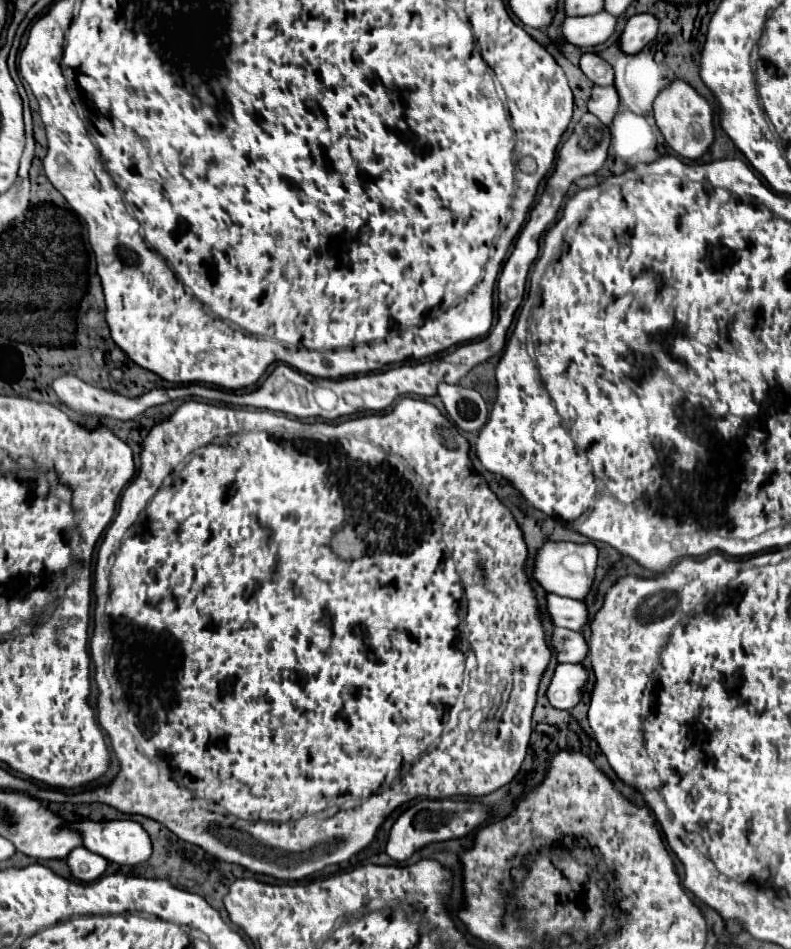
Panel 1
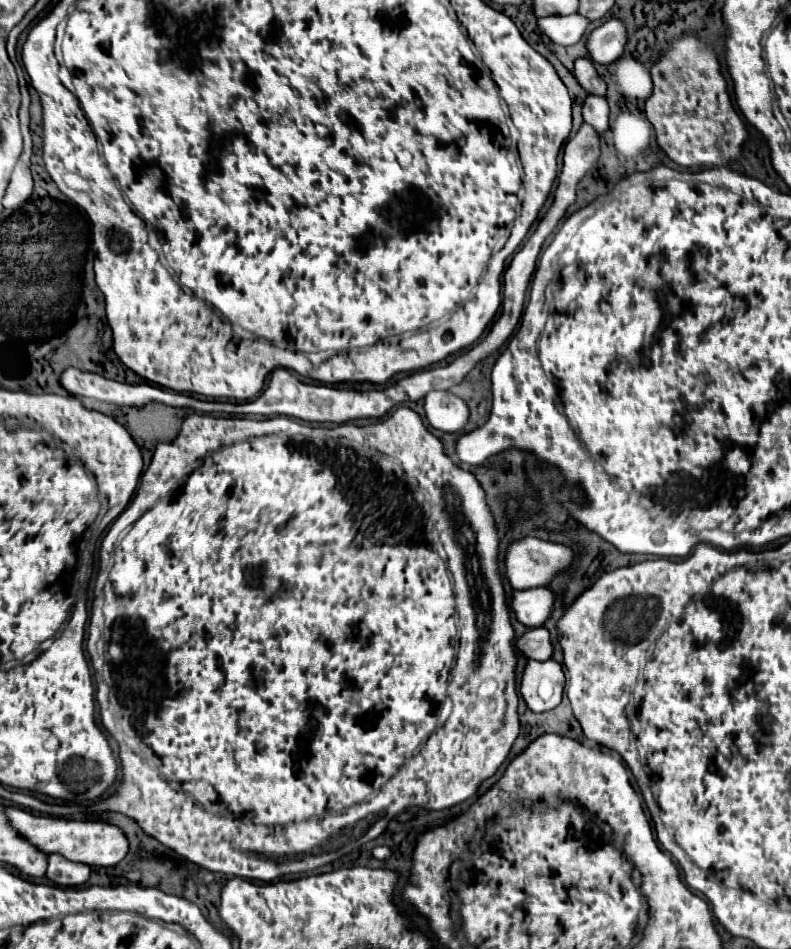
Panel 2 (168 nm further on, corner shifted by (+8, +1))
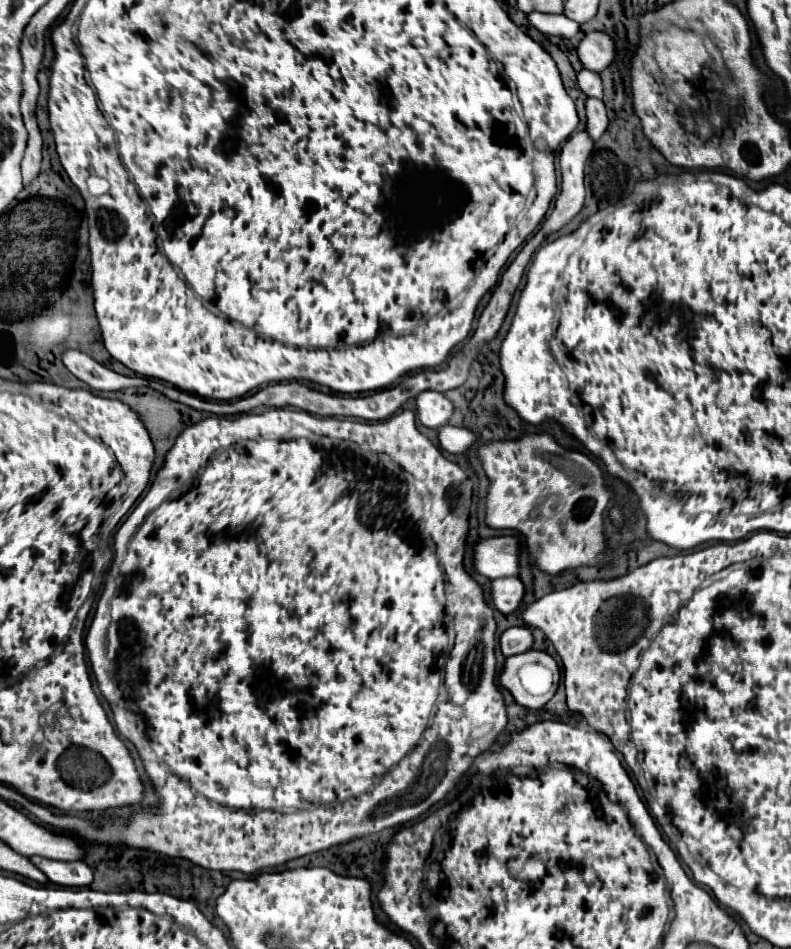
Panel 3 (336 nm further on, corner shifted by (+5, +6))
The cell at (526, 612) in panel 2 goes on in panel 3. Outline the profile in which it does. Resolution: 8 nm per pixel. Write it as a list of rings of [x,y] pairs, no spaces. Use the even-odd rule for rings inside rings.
[[[517,576],[491,580],[493,606],[503,614],[513,614],[513,612],[517,612],[521,608],[523,592],[525,592],[523,584],[521,584],[521,580]]]

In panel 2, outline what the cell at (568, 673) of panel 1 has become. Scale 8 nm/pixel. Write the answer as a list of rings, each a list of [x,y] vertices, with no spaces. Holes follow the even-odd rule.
[[[554,659],[550,661],[528,661],[524,675],[522,675],[522,685],[520,693],[526,701],[526,705],[534,713],[544,713],[550,709],[556,709],[562,701],[564,693],[564,671],[562,665]]]

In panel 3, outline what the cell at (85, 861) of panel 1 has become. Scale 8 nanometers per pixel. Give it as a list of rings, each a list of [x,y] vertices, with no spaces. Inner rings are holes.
[[[29,856],[29,860],[53,882],[59,886],[69,886],[69,888],[81,888],[89,886],[93,880],[91,868],[83,860],[73,860],[73,862],[63,862],[63,860],[49,860],[43,856]]]

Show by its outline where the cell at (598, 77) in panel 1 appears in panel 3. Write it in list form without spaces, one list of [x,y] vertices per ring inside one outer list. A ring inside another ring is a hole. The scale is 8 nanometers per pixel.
[[[581,70],[577,74],[577,86],[581,88],[581,92],[589,98],[603,98],[603,82],[599,78],[599,74],[589,72],[589,70]]]

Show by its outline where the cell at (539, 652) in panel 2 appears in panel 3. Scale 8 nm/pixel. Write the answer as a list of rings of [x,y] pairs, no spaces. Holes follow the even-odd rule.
[[[519,626],[519,628],[509,628],[499,636],[499,648],[503,652],[503,656],[513,656],[513,654],[521,654],[525,650],[529,650],[533,644],[533,636],[529,632],[527,626]]]

